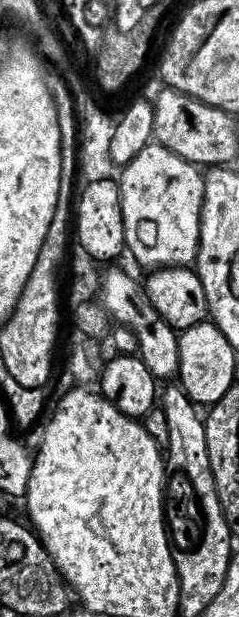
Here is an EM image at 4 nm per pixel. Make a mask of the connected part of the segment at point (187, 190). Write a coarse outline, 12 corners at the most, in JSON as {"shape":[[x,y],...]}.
{"shape":[[147,146],[118,178],[124,244],[148,268],[200,251],[205,175]]}

